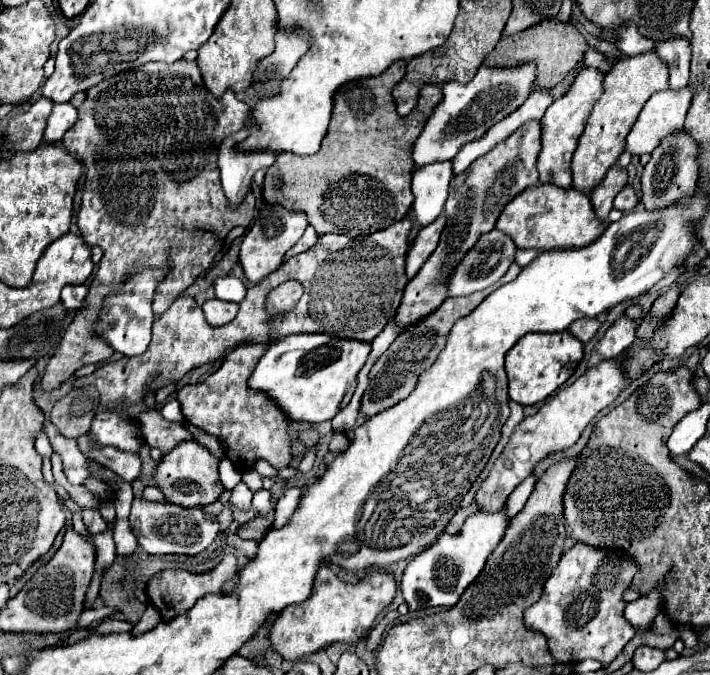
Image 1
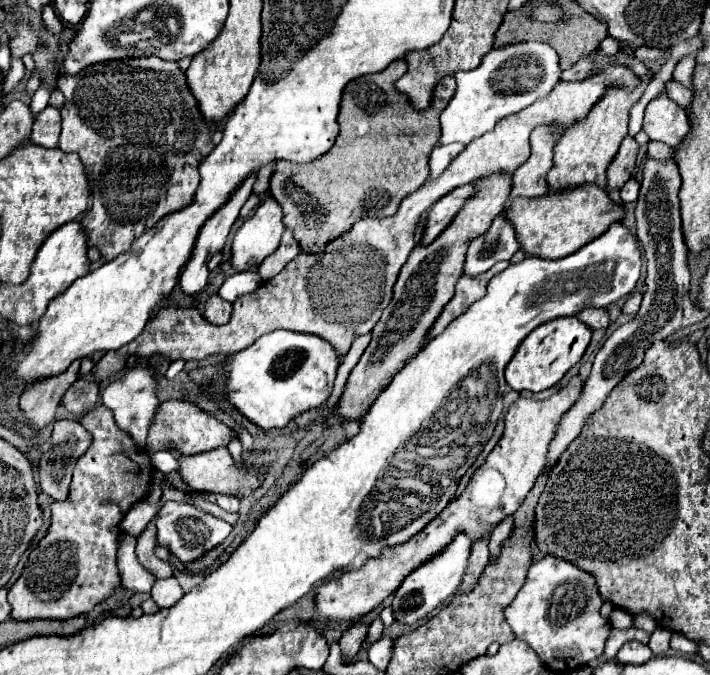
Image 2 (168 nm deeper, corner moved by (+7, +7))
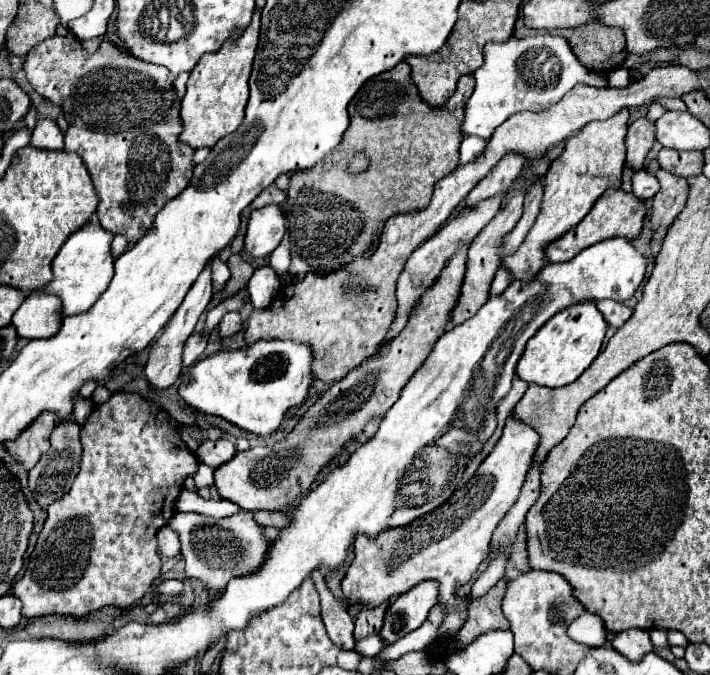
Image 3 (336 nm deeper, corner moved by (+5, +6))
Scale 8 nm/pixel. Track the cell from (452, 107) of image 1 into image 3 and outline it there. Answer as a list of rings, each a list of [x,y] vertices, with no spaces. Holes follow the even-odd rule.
[[[532,35],[532,37],[522,37],[522,39],[512,37],[504,43],[488,43],[484,47],[484,65],[476,69],[474,79],[476,79],[476,87],[464,107],[464,121],[462,121],[460,131],[462,131],[462,135],[476,135],[482,139],[488,139],[492,135],[492,131],[514,113],[550,109],[550,105],[556,105],[578,83],[594,85],[594,87],[608,85],[602,77],[590,73],[586,67],[580,65],[580,61],[574,57],[572,49],[568,47],[566,39],[552,37],[552,35]]]

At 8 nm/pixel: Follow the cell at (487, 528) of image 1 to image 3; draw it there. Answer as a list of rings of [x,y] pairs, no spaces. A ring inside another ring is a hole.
[[[422,581],[410,591],[402,593],[394,605],[388,607],[384,617],[384,627],[380,631],[384,643],[394,643],[398,637],[418,629],[430,613],[430,609],[438,603],[438,581]]]

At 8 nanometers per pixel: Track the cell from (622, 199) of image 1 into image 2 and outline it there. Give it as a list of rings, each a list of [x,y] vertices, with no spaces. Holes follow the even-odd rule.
[[[630,178],[630,180],[628,180],[624,186],[622,186],[622,192],[620,192],[622,202],[636,202],[636,198],[638,198],[638,190],[640,190],[638,180]]]

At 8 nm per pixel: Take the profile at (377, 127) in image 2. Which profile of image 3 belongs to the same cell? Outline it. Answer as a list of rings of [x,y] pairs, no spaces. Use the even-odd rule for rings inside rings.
[[[406,61],[398,63],[394,69],[384,71],[368,79],[354,99],[348,105],[350,127],[346,129],[336,151],[328,153],[314,169],[294,171],[290,175],[290,187],[286,193],[284,213],[288,217],[290,243],[292,243],[292,263],[290,277],[298,279],[306,271],[312,273],[330,273],[344,263],[344,255],[360,257],[368,255],[372,245],[378,241],[382,225],[388,217],[396,213],[406,213],[414,209],[424,209],[430,201],[432,187],[444,175],[456,169],[458,165],[458,147],[462,141],[460,123],[464,117],[464,105],[474,91],[474,77],[460,77],[460,97],[452,95],[444,107],[430,107],[418,95],[416,85],[410,79],[410,65]],[[356,153],[366,153],[370,165],[362,173],[350,173],[350,161]]]

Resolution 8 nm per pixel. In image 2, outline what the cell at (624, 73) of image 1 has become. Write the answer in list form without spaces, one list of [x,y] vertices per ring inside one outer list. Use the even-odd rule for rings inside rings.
[[[642,78],[642,86],[624,92],[622,88],[610,88],[602,100],[592,108],[592,114],[588,114],[582,122],[568,128],[558,144],[554,146],[554,166],[550,168],[546,176],[548,192],[564,192],[578,188],[582,184],[596,184],[600,188],[606,188],[606,170],[610,162],[614,160],[622,138],[628,134],[628,112],[632,104],[642,96],[644,88],[648,86],[648,78]]]

